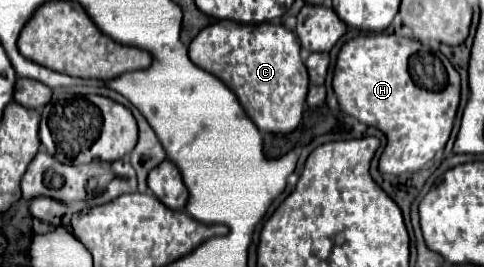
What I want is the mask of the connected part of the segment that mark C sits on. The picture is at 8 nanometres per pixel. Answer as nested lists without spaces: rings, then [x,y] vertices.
[[[218,21],[204,27],[190,43],[190,59],[204,71],[214,71],[214,75],[234,91],[260,131],[290,133],[300,125],[310,79],[294,31],[280,23],[244,25]]]

